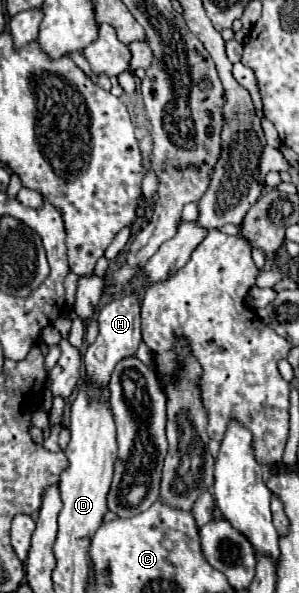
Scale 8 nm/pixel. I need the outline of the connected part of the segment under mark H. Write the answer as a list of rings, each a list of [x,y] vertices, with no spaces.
[[[137,292],[111,298],[107,304],[103,304],[97,312],[97,322],[99,322],[99,336],[95,344],[91,344],[85,352],[85,364],[89,374],[93,374],[93,382],[109,382],[109,376],[115,368],[115,364],[121,358],[135,356],[139,344],[141,344],[141,302]]]

